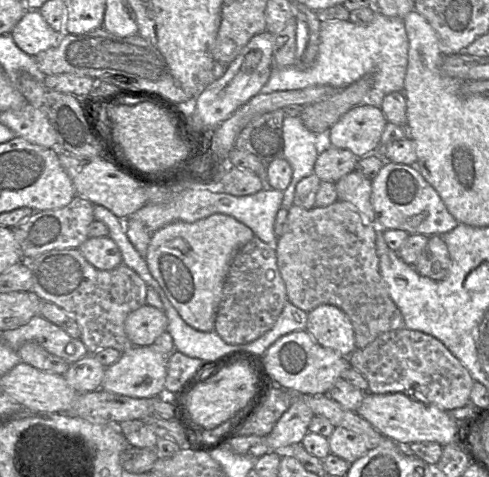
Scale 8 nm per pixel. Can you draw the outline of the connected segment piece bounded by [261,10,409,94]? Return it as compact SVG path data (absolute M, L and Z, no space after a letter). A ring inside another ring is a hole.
M375 10L373 20L367 25L348 21L320 22L319 47L314 65L301 69L297 65L274 68L261 93L301 90L310 86L327 85L343 89L358 81L365 74L375 75L374 89L384 94L403 91L407 70L409 42L401 18L387 17Z

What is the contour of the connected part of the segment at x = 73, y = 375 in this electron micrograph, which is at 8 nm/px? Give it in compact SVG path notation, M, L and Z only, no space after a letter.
M88 354L70 365L63 375L66 382L78 393L97 391L101 388L106 367L94 356Z

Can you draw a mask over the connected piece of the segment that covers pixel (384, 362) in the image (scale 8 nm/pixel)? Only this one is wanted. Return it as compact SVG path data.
M403 328L384 333L363 349L349 356L349 365L368 381L371 394L403 393L420 403L435 405L444 411L463 408L470 402L473 379L464 365L437 338L420 331Z

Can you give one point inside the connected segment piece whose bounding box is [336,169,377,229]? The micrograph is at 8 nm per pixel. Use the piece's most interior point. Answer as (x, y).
(354, 188)

